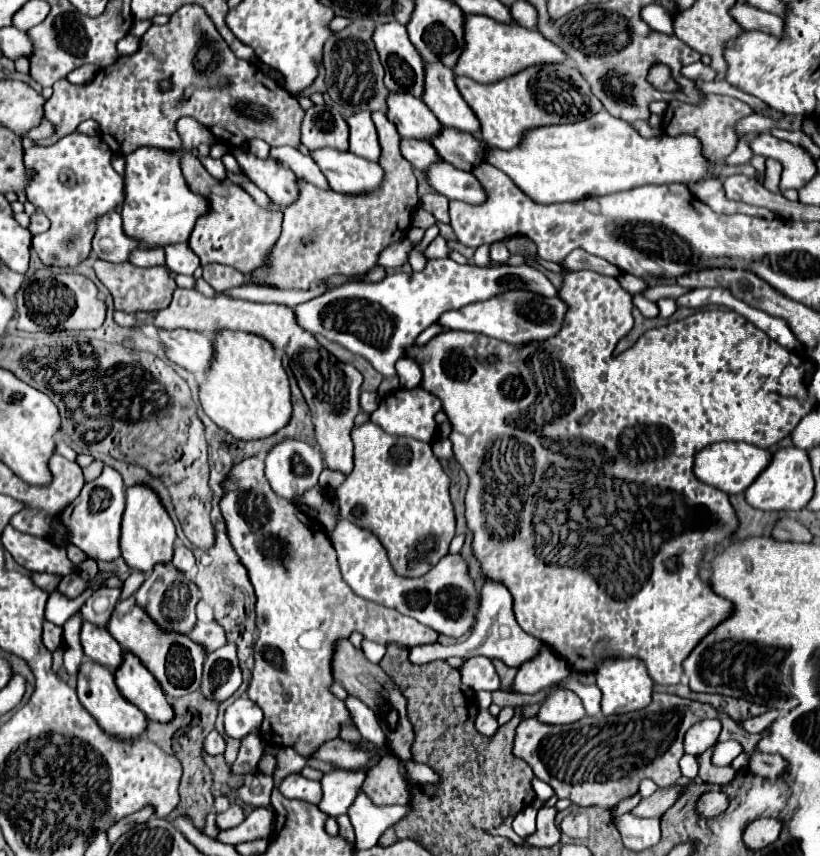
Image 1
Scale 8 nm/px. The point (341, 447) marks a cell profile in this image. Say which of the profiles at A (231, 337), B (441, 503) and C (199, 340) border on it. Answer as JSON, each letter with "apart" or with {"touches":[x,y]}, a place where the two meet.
{"A":{"touches":[248,332]},"B":{"touches":[352,451]},"C":{"touches":[187,329]}}

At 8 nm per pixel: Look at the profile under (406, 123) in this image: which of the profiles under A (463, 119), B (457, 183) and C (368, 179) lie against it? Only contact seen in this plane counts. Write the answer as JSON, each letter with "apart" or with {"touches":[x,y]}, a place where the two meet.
{"A":{"touches":[431,110]},"B":"apart","C":"apart"}

